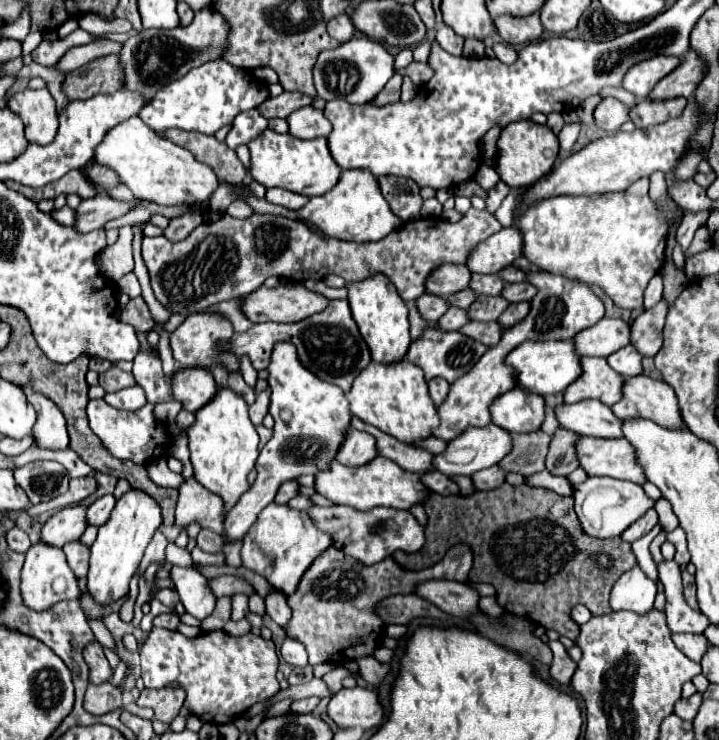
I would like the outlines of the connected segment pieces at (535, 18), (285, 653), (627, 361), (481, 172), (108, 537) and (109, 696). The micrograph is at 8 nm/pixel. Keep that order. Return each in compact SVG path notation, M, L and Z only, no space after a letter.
M539 12L523 16L523 18L515 18L515 16L505 14L505 16L495 18L493 24L495 24L495 32L511 46L529 44L533 40L539 40L543 34Z
M289 636L283 640L281 656L283 656L283 658L285 658L285 662L289 662L291 666L299 666L299 668L303 668L303 666L307 666L307 664L309 664L309 662L307 662L305 646L303 646L299 640L289 638Z
M625 346L607 358L609 366L615 368L625 378L633 378L633 376L643 374L641 360L643 360L643 356L635 350L635 346Z
M481 164L479 170L475 172L475 180L481 184L481 188L487 190L487 188L493 188L499 182L499 176L497 176L497 172L495 172L493 166Z
M129 490L127 494L123 494L123 498L117 500L107 524L99 528L99 534L91 546L87 592L99 606L109 606L129 592L129 582L139 568L143 552L159 526L161 508L151 496L143 494L141 490Z
M109 682L99 684L99 686L89 684L87 694L85 694L85 710L89 714L101 716L101 714L113 712L113 710L117 710L121 706L123 704L121 704L121 690L119 688L111 686Z

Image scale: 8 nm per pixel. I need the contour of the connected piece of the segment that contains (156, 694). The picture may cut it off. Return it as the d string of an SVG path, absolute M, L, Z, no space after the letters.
M159 688L159 690L143 690L137 698L137 706L147 706L155 712L155 718L169 724L183 706L183 690L177 688Z

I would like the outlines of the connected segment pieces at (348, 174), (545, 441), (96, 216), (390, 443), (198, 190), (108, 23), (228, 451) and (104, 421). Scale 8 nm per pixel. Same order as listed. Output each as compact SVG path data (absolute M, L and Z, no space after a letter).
M343 170L341 178L337 182L337 186L333 186L329 192L311 198L301 210L291 212L285 210L281 206L269 204L267 200L255 198L253 194L249 194L243 186L239 188L247 200L247 204L251 204L255 208L255 212L261 214L279 214L279 216L287 216L287 218L305 218L309 222L313 222L319 230L323 230L327 236L337 236L339 240L351 240L351 242L367 242L367 240L381 240L385 238L389 232L397 230L403 220L397 218L395 214L391 214L391 208L387 206L377 178L369 172L369 170Z
M541 430L529 434L513 434L513 450L499 464L507 472L535 474L545 470L545 456L549 450L549 436Z
M97 194L97 196L89 198L89 200L83 200L83 202L75 208L77 220L75 220L73 228L79 230L81 234L87 234L87 232L91 232L91 230L103 228L103 226L105 226L109 220L113 220L113 218L125 216L129 210L131 210L131 204L113 200L113 198L107 196L107 194Z
M353 418L351 426L357 428L357 430L363 430L363 432L369 432L371 436L375 436L379 454L381 456L387 456L389 460L393 460L395 464L399 464L403 470L415 472L415 474L431 472L431 468L433 468L433 454L431 452L419 450L419 448L413 448L413 446L407 446L407 444L399 442L397 438L383 434L375 426L369 426L369 424L361 422L359 418Z
M133 116L127 122L109 130L95 150L95 160L113 168L119 174L121 182L131 188L131 192L139 200L159 206L209 204L211 194L219 186L219 178L207 164L197 162L191 152L153 132L149 126L143 124L139 116Z
M83 14L83 16L79 16L79 26L83 30L91 32L93 36L101 36L101 34L107 34L107 32L131 32L131 28L133 28L129 20L119 20L119 18L101 20L95 14Z
M219 388L215 398L195 414L195 424L189 428L189 450L193 464L193 478L223 498L223 516L249 490L247 474L255 468L259 458L259 436L249 420L247 404L229 388Z
M99 398L99 400L89 400L87 416L89 416L91 430L103 440L105 448L119 460L147 464L155 458L161 458L171 446L171 436L167 432L167 426L155 418L153 404L141 406L139 410L129 412L129 410L111 408L107 402L103 402L103 398Z

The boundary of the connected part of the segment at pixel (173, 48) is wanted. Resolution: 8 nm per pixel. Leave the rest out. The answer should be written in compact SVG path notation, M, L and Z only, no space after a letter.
M203 8L195 12L195 18L185 28L175 30L141 30L131 36L119 54L123 64L125 88L141 92L147 102L165 88L171 80L185 76L193 66L201 66L203 62L213 62L213 58L223 58L223 44L227 46L227 20L213 8Z

